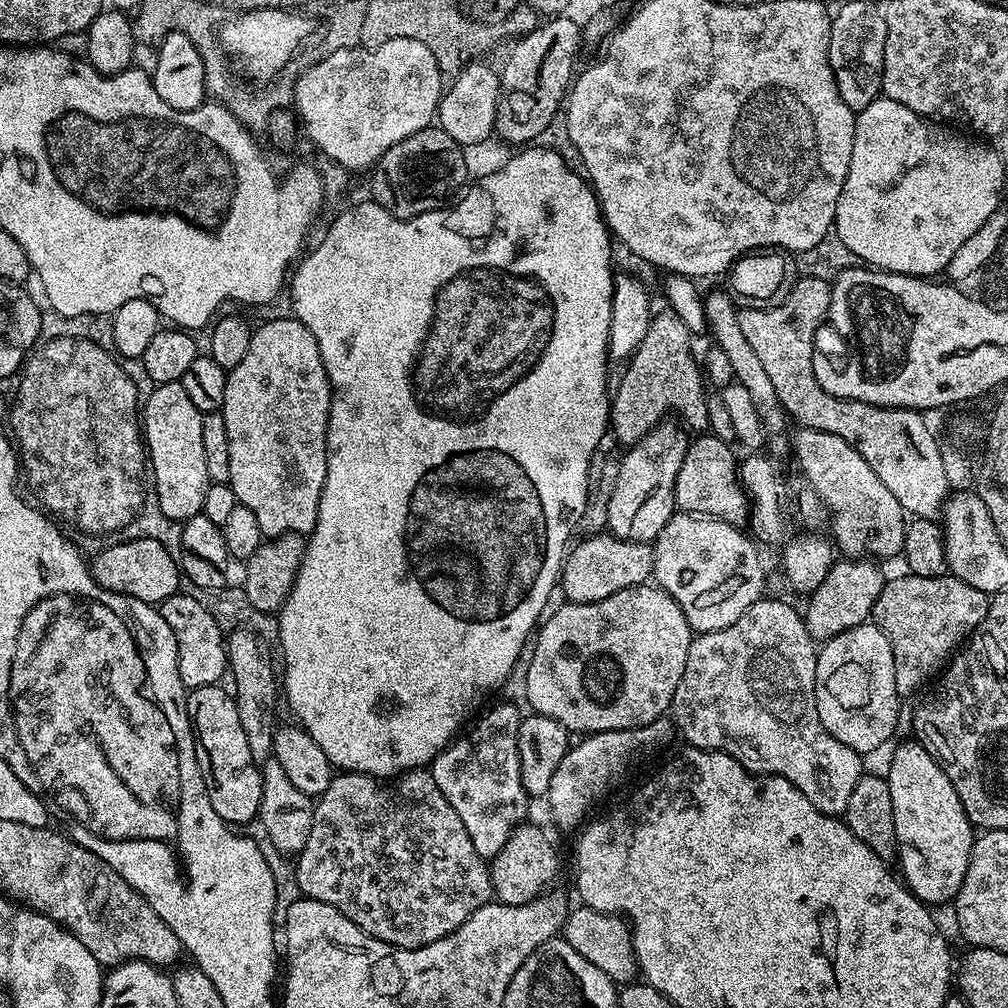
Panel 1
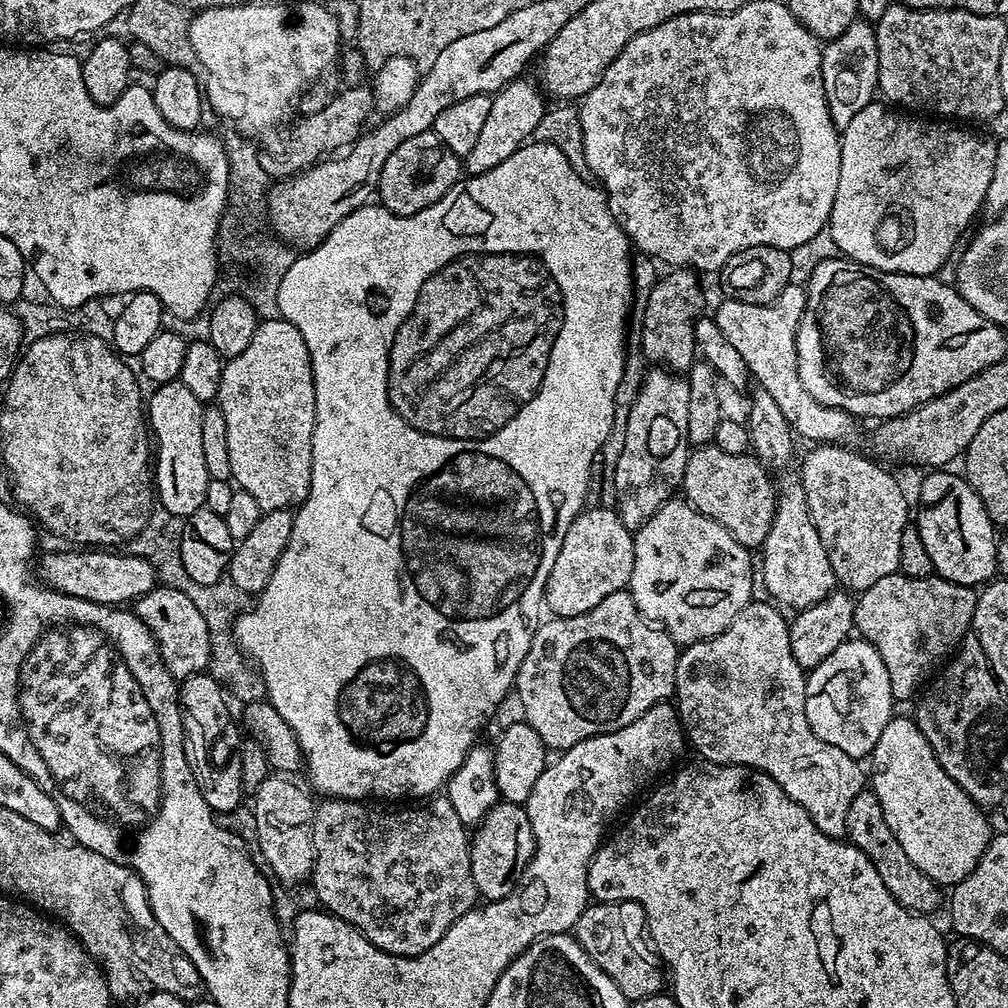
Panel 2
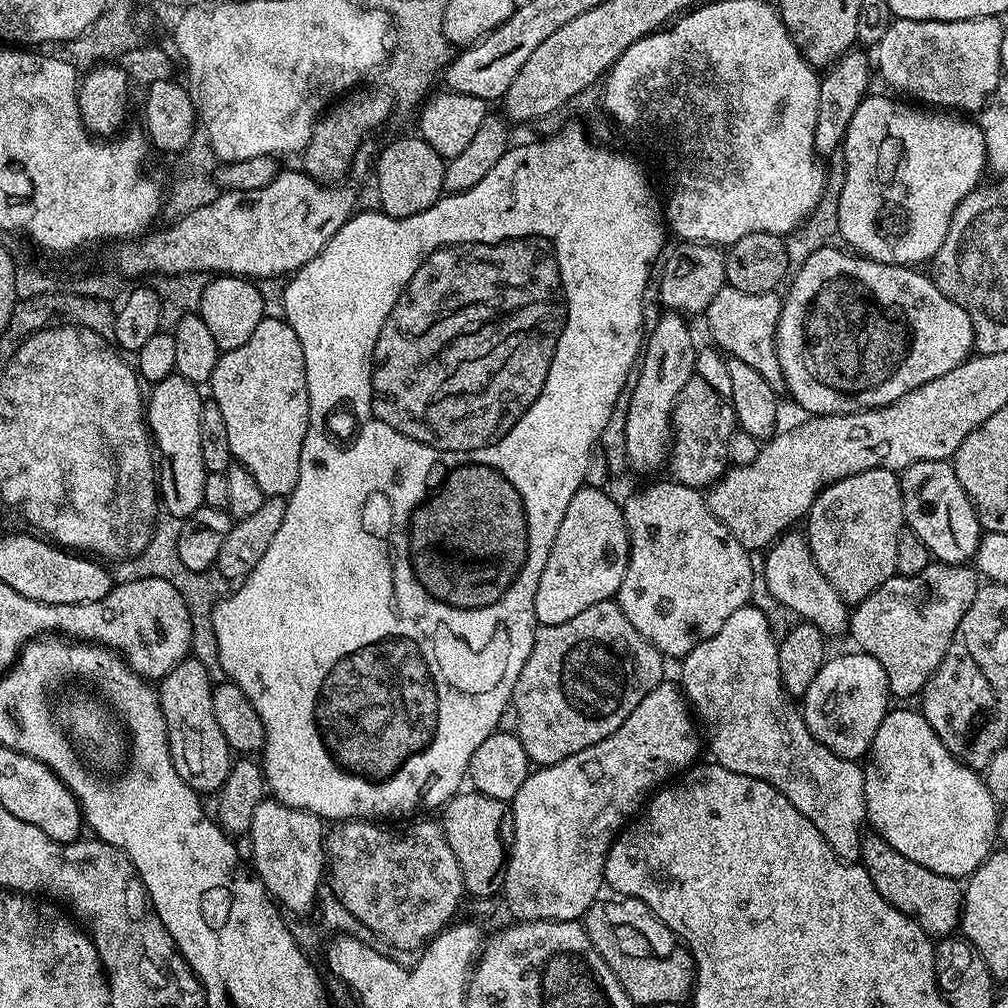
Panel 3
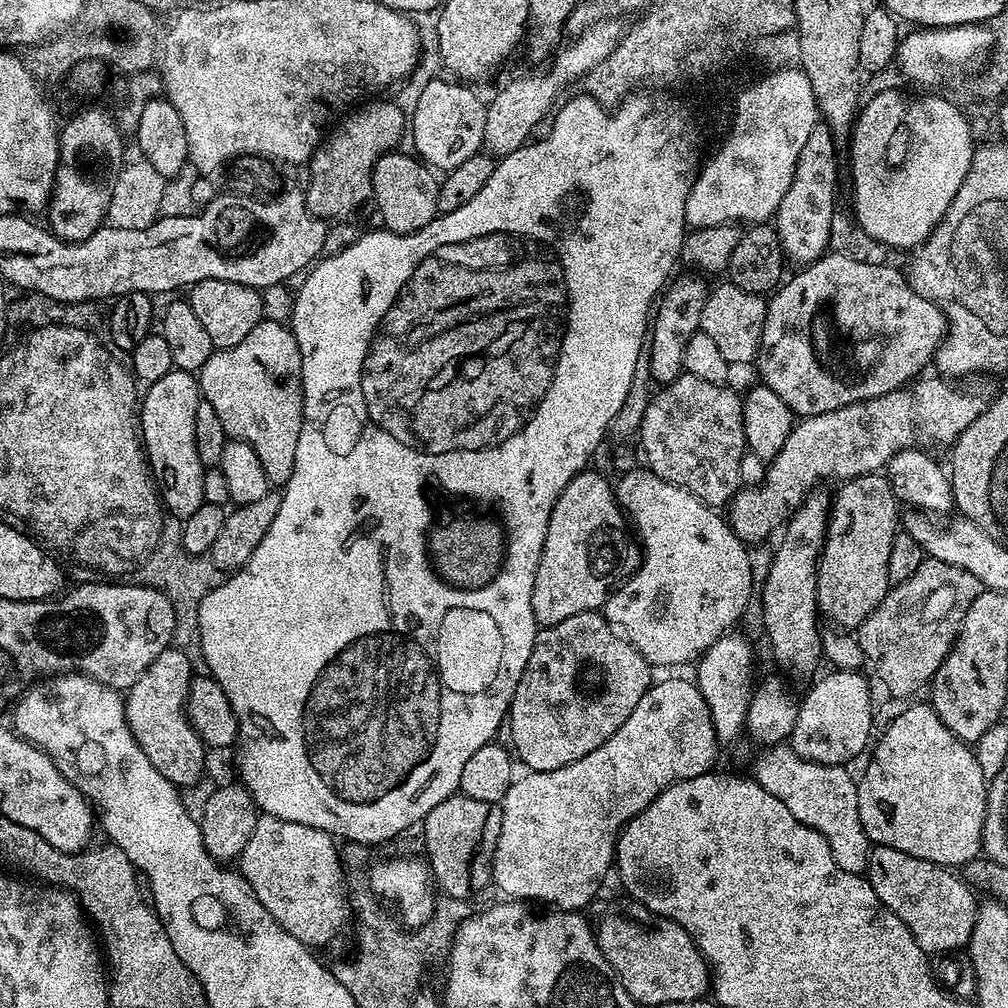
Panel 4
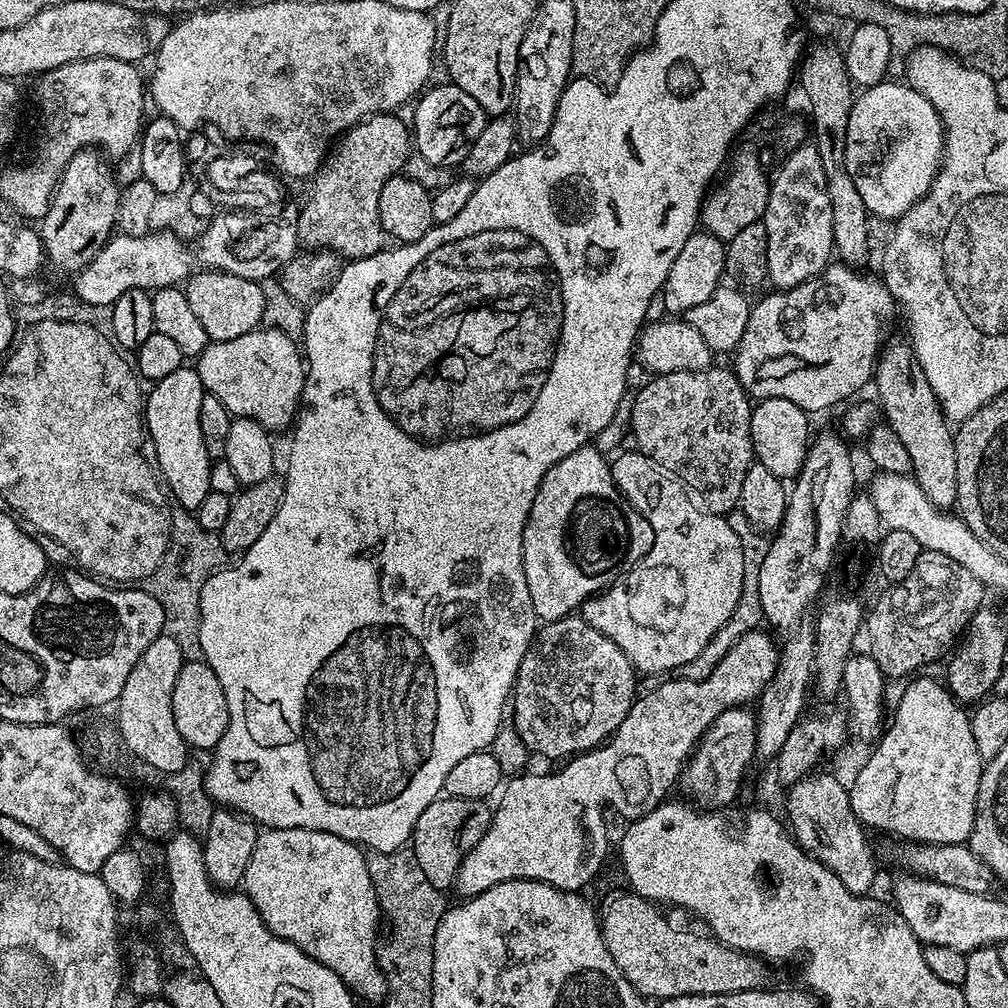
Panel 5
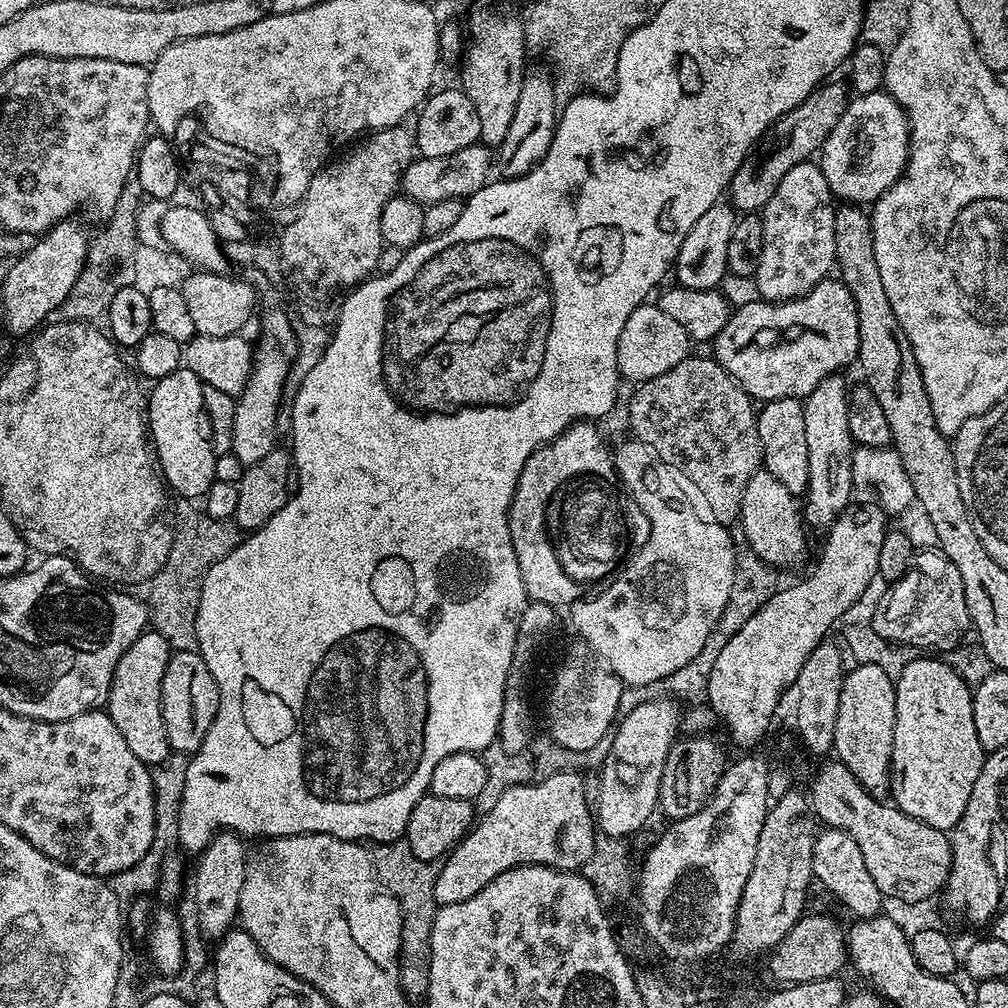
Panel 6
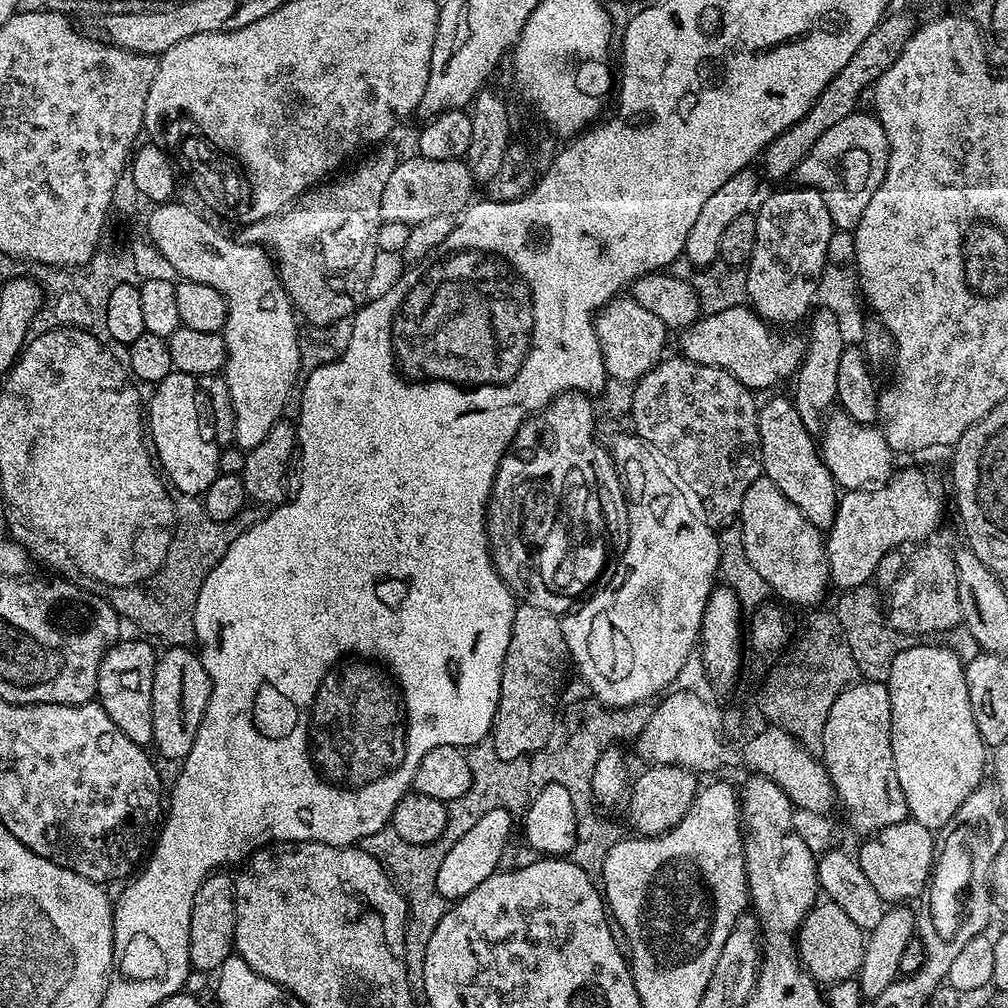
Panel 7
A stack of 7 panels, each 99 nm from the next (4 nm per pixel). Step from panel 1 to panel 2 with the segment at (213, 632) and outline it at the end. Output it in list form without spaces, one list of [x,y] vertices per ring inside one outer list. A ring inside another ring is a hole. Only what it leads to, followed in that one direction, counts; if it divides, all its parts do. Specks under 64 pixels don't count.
[[[165,586],[154,587],[135,600],[134,611],[136,617],[152,631],[152,637],[156,639],[162,662],[166,666],[166,670],[177,682],[183,682],[186,677],[194,676],[197,672],[207,669],[211,658],[210,630],[206,628],[206,621],[202,618],[200,611],[181,591]]]

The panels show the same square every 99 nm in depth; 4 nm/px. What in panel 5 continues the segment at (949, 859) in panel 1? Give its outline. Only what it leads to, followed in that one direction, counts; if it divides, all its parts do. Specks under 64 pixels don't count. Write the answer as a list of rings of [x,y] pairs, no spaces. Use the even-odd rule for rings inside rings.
[[[917,675],[905,683],[909,684],[896,704],[896,717],[893,720],[891,717],[886,731],[875,741],[876,749],[850,783],[850,806],[865,829],[877,828],[880,832],[900,836],[896,838],[901,841],[917,844],[963,844],[970,838],[974,826],[984,764],[978,746],[974,746],[972,721],[965,705],[941,681],[939,684],[924,675]]]

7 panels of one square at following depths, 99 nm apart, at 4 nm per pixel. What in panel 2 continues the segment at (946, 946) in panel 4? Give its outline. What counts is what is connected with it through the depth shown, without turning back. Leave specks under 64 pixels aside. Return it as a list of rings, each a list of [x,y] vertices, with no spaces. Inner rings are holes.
[[[871,790],[860,792],[858,798],[850,802],[850,814],[846,814],[846,826],[847,839],[855,848],[861,848],[866,858],[870,858],[870,862],[874,862],[874,870],[878,870],[886,890],[894,894],[896,901],[911,912],[932,914],[940,904],[941,885],[926,878],[926,874],[922,874],[922,870],[918,870],[918,866],[914,866],[914,862],[906,858],[906,850],[902,850],[898,838],[894,838],[894,830],[890,830],[890,826],[886,823],[886,814],[882,814],[882,804]]]

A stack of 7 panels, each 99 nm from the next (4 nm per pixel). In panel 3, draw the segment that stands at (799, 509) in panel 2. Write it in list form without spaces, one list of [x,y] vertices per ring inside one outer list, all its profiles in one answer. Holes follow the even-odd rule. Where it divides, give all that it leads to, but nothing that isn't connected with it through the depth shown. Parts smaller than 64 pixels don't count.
[[[789,530],[767,549],[764,560],[764,584],[768,592],[784,608],[789,608],[801,621],[818,626],[825,637],[845,635],[848,632],[849,605],[826,582],[826,574],[818,570],[812,560],[807,539],[796,530]]]

